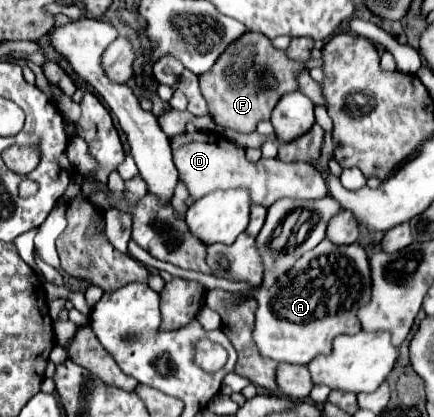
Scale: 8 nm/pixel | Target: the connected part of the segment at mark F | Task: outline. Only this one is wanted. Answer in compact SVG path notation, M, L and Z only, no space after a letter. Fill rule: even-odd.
M244 33L234 45L218 57L218 61L212 65L210 71L202 73L200 79L200 91L208 103L208 111L214 117L214 121L226 129L234 129L238 133L252 133L260 121L268 121L272 109L280 101L282 95L296 91L296 73L302 63L296 63L286 57L284 51L278 51L272 47L268 37L262 37L262 33ZM232 55L252 55L252 63L236 65ZM226 69L232 71L244 71L244 79L238 75L238 85L232 85L226 79Z

